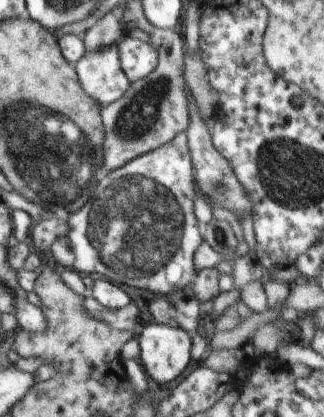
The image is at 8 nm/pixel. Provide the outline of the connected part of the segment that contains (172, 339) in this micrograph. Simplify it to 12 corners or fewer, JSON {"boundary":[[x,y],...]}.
{"boundary":[[151,323],[138,329],[140,359],[150,382],[183,377],[192,336]]}

